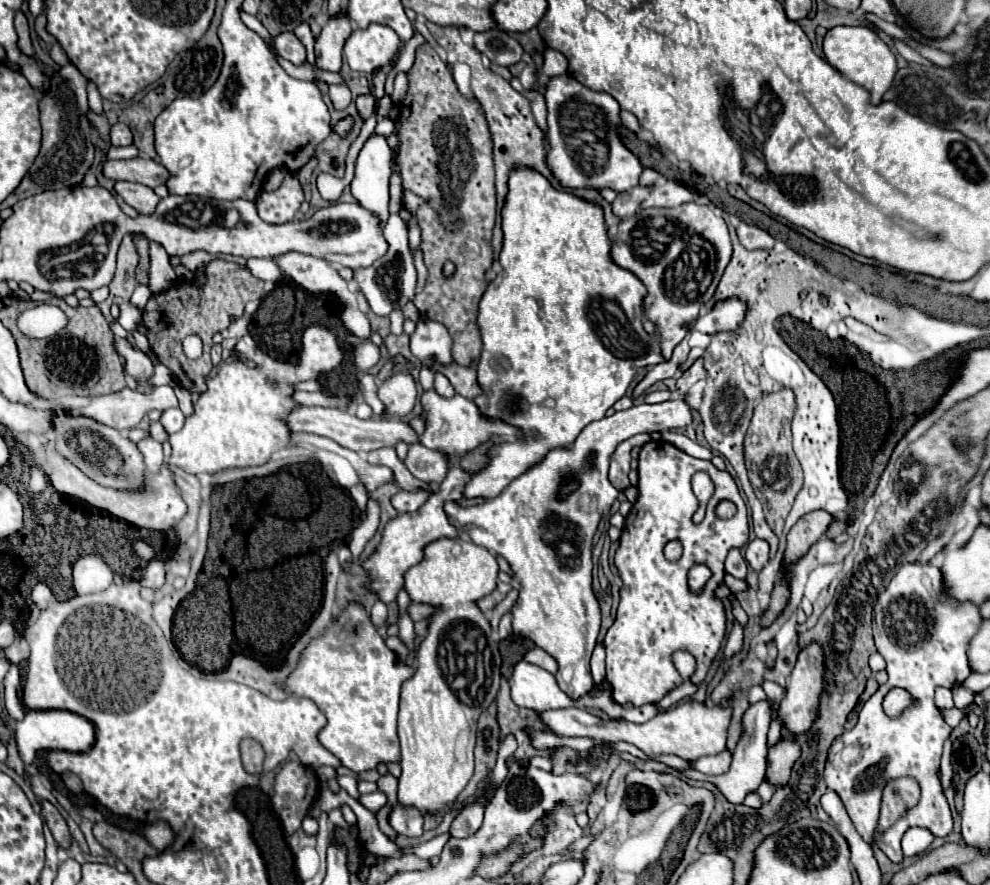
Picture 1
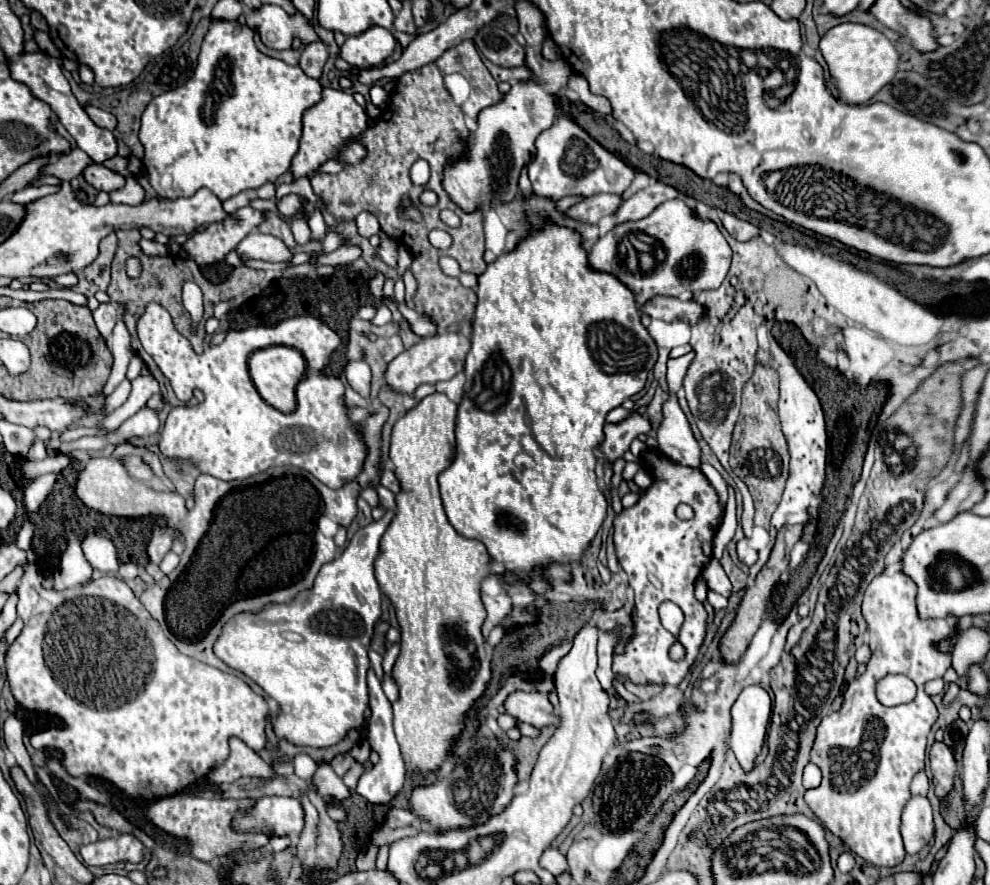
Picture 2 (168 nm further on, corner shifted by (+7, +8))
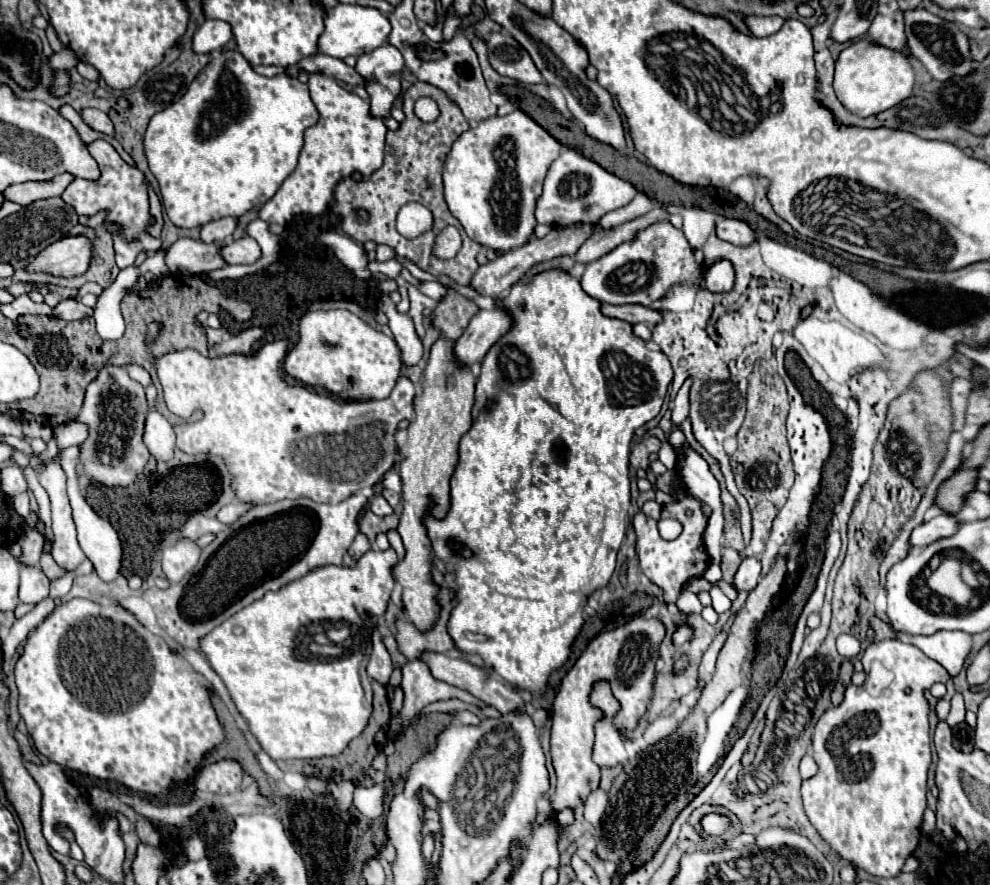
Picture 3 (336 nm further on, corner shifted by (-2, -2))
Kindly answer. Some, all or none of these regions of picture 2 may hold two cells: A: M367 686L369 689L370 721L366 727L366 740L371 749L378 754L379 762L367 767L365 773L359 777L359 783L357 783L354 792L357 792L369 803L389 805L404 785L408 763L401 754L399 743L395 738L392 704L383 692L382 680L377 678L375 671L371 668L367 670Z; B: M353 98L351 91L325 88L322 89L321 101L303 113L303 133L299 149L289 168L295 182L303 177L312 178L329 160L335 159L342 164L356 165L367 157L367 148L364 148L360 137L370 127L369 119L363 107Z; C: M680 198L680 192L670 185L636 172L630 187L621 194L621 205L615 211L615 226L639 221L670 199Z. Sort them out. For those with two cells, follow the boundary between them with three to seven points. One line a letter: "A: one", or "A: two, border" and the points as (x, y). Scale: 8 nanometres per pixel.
A: one
B: one
C: two, border (651, 179), (647, 186), (639, 189), (621, 202)

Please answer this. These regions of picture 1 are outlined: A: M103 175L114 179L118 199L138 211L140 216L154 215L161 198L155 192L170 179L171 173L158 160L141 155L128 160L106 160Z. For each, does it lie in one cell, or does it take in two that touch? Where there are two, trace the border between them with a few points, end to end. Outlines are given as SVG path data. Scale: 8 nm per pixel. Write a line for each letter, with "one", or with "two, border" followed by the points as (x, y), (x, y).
A: two, border (116, 182), (118, 180), (127, 180), (144, 184), (154, 189)

